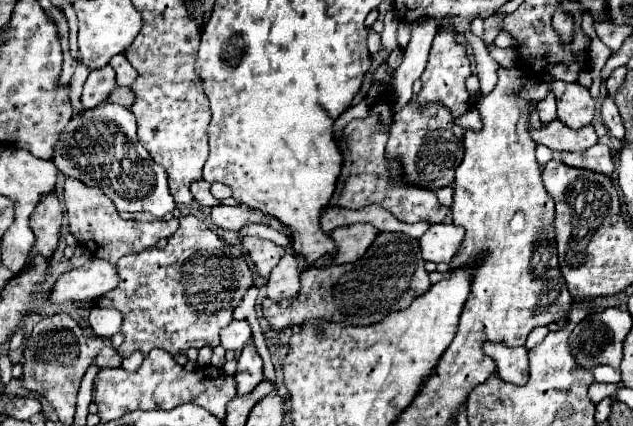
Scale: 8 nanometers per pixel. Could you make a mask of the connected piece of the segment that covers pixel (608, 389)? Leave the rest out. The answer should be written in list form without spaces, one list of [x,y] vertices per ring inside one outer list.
[[[593,383],[589,387],[589,397],[597,405],[601,399],[613,397],[615,395],[615,389],[617,389],[617,385],[613,385],[613,383]]]

